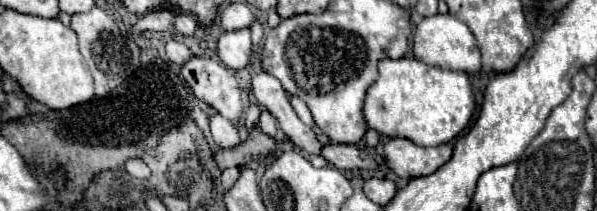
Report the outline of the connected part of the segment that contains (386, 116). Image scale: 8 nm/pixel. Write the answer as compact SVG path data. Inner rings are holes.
M416 58L380 60L378 80L368 88L364 118L368 128L390 138L408 138L418 146L438 146L456 138L472 120L476 100L466 72L428 66Z

